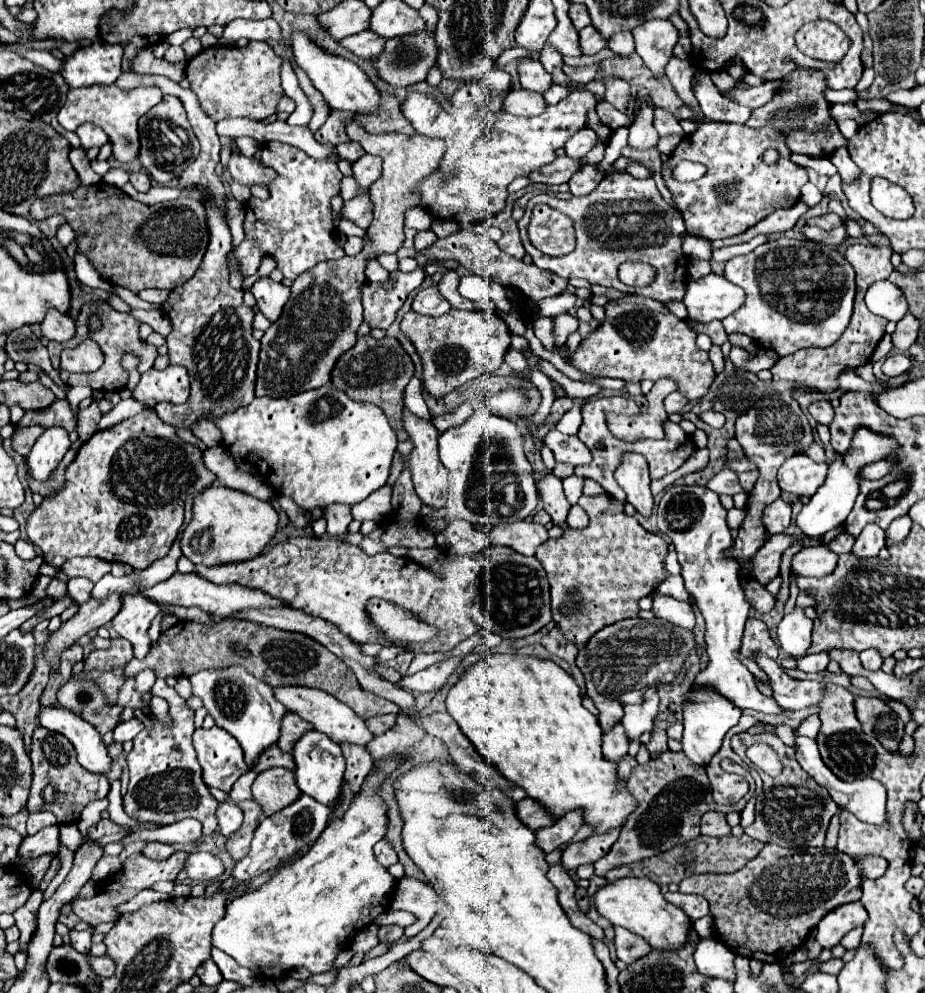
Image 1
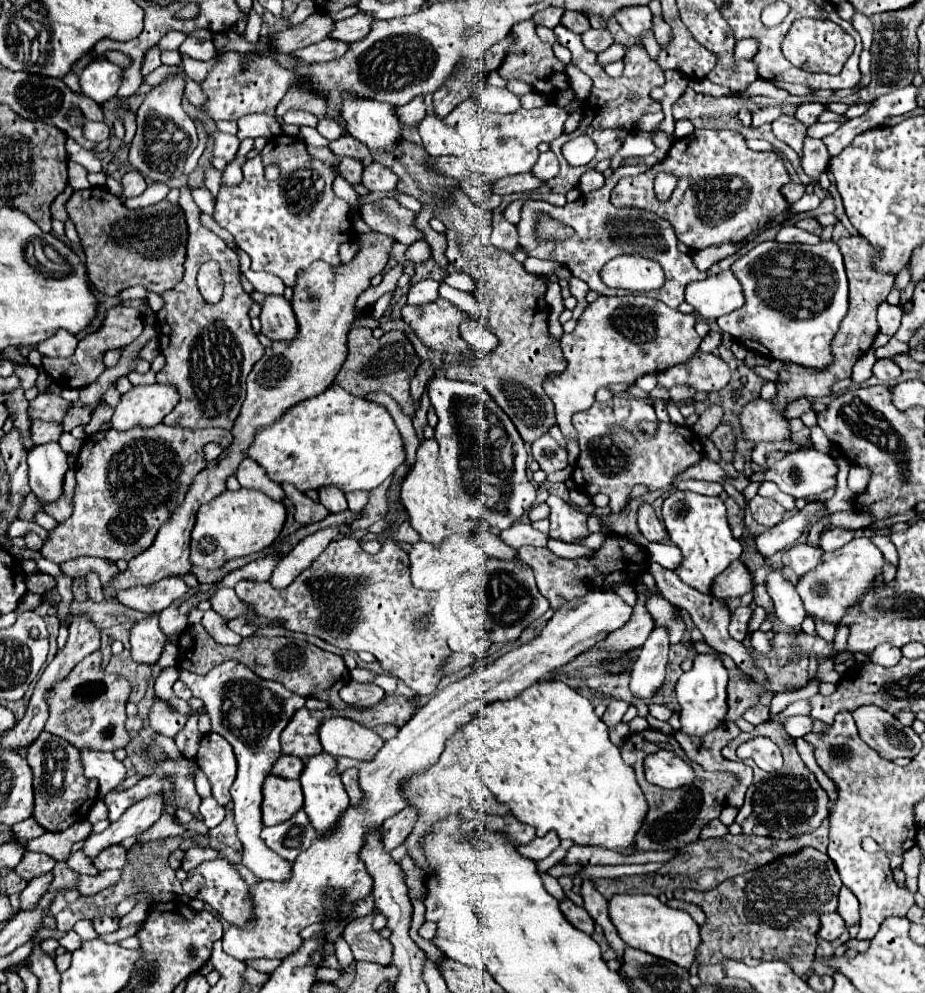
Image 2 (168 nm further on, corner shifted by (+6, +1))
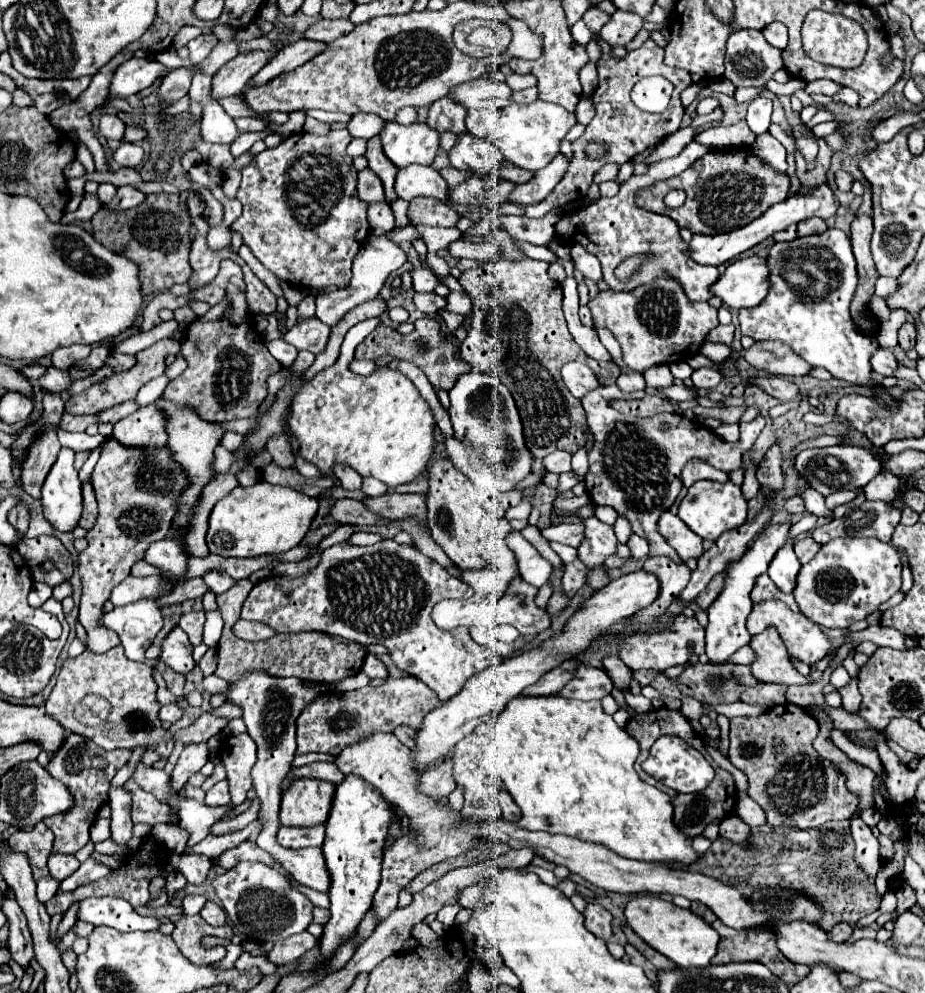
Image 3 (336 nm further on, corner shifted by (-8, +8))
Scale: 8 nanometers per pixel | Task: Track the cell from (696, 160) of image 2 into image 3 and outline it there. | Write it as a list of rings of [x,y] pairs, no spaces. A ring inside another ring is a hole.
[[[742,147],[708,151],[694,165],[690,165],[678,177],[658,183],[652,189],[644,189],[638,193],[636,203],[646,211],[654,211],[658,215],[668,215],[678,223],[678,227],[686,227],[692,233],[716,235],[740,229],[754,219],[758,219],[768,207],[786,199],[790,189],[788,175],[776,173],[772,167],[764,165],[752,151]],[[670,189],[682,189],[686,193],[686,201],[682,207],[670,209],[664,203],[664,197]]]

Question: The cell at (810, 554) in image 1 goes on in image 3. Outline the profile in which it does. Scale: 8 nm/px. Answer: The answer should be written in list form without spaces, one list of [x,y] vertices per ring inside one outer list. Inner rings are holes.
[[[806,537],[806,539],[794,541],[794,551],[796,551],[796,557],[798,557],[802,563],[808,563],[808,561],[820,551],[820,545],[818,545],[812,537]]]

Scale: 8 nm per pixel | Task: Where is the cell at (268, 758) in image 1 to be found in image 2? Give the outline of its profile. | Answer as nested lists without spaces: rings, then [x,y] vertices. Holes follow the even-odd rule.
[[[280,754],[278,760],[274,762],[272,774],[274,776],[280,776],[280,778],[298,778],[300,772],[302,772],[302,768],[304,768],[304,762],[300,758]]]

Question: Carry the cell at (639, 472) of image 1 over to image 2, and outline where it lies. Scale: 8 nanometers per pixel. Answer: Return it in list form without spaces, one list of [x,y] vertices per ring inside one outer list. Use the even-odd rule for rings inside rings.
[[[648,502],[638,506],[638,528],[648,542],[660,542],[666,536],[664,524],[658,520],[654,508]]]

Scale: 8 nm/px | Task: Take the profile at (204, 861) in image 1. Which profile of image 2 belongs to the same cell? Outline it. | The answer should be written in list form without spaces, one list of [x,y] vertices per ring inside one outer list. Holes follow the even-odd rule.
[[[216,858],[210,862],[202,862],[198,868],[192,868],[182,882],[184,892],[190,898],[204,900],[212,910],[216,910],[224,920],[230,924],[244,924],[250,918],[250,900],[248,900],[248,886],[246,882],[236,874],[236,870],[230,866],[226,858]]]

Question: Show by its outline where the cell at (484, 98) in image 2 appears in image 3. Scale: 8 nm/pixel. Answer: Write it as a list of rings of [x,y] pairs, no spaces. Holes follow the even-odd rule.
[[[492,79],[466,81],[450,89],[448,97],[466,109],[502,109],[510,101],[512,89],[506,83],[496,83]]]

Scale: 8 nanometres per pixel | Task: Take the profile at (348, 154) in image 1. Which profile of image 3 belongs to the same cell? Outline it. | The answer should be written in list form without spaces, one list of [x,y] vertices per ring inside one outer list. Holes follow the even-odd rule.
[[[364,169],[364,171],[358,173],[358,197],[360,197],[360,201],[364,201],[366,205],[384,201],[382,181],[380,181],[380,179],[376,177],[376,173],[372,173],[370,169]]]

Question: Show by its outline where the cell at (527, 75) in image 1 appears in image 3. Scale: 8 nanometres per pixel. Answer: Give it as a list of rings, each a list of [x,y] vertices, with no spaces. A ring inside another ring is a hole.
[[[512,73],[510,77],[506,77],[506,85],[512,87],[512,91],[520,91],[520,89],[526,89],[526,87],[536,87],[536,79],[532,75]]]

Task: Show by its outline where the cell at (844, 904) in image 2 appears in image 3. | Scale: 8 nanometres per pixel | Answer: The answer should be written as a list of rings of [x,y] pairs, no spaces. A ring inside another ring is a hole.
[[[852,817],[852,837],[856,841],[854,861],[862,871],[866,871],[872,877],[876,877],[880,869],[880,855],[878,855],[878,839],[872,835],[872,829],[858,817]]]

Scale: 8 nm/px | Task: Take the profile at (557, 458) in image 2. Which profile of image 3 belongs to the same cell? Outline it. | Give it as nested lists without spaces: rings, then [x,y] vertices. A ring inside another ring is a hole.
[[[554,451],[548,457],[544,457],[544,469],[548,473],[566,473],[570,471],[570,453],[562,453],[562,451]]]

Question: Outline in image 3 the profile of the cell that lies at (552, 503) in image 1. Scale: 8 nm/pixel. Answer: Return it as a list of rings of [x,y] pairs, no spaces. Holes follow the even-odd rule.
[[[588,517],[582,521],[586,527],[586,539],[578,547],[578,559],[588,567],[602,567],[604,561],[616,553],[616,535],[614,529],[596,517]]]

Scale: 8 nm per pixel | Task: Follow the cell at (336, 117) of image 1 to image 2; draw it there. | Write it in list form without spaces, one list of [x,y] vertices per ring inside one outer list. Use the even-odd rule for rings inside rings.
[[[350,134],[340,136],[338,140],[332,140],[332,142],[328,144],[328,148],[330,148],[336,156],[340,156],[340,158],[344,158],[344,156],[354,156],[354,158],[358,158],[360,162],[366,162],[366,160],[368,160],[368,164],[372,162],[372,156],[370,156],[368,148],[366,148],[364,144],[360,144],[358,140],[354,140]]]

